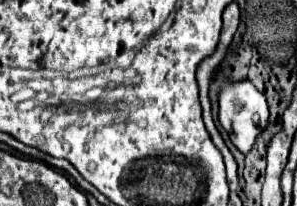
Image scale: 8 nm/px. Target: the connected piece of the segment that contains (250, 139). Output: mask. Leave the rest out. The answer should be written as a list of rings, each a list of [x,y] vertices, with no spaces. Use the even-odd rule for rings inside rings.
[[[249,81],[227,85],[219,93],[219,123],[229,133],[231,143],[247,155],[257,137],[267,129],[269,111],[261,91]]]

